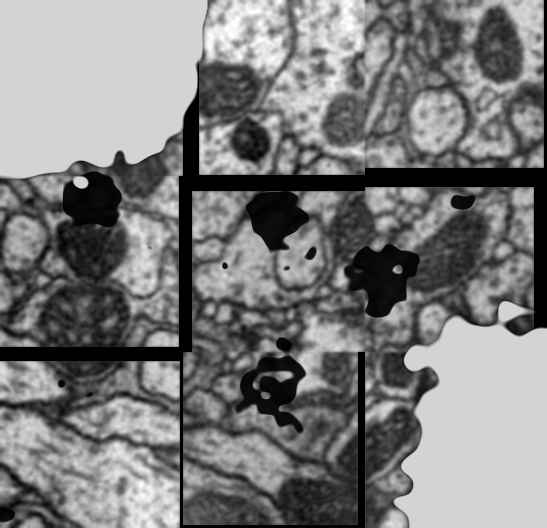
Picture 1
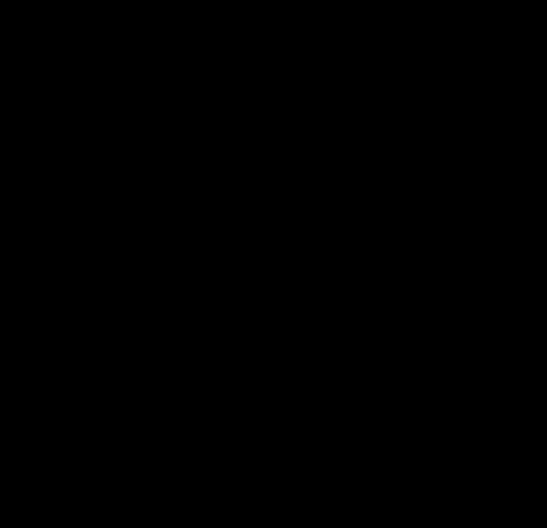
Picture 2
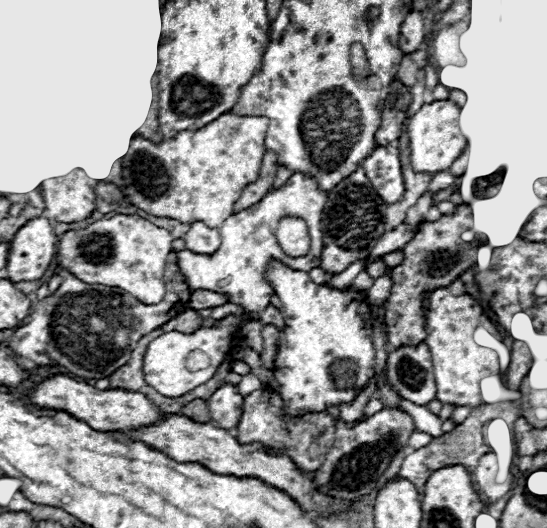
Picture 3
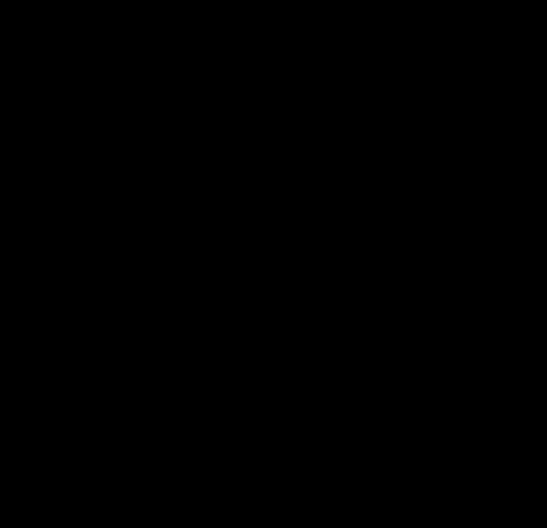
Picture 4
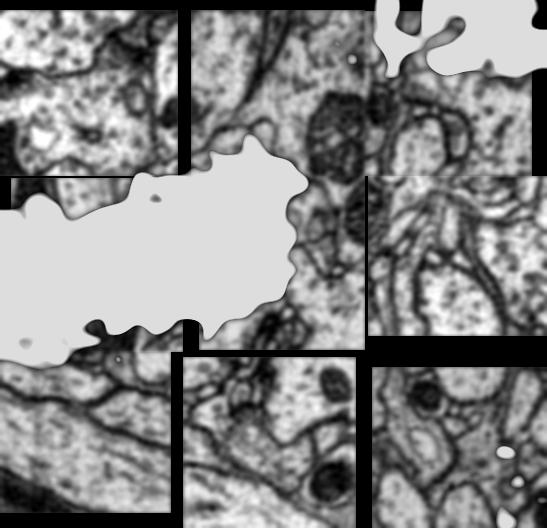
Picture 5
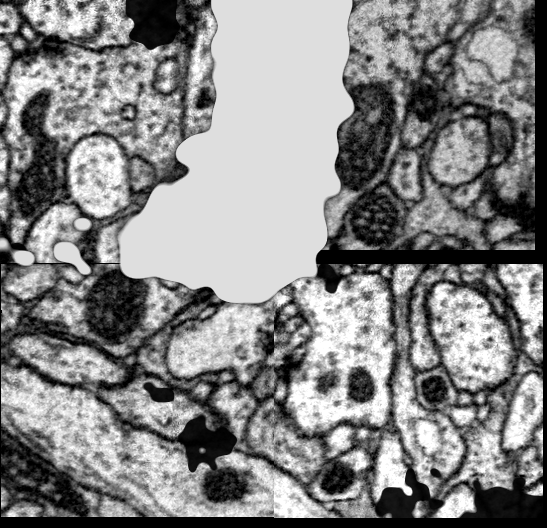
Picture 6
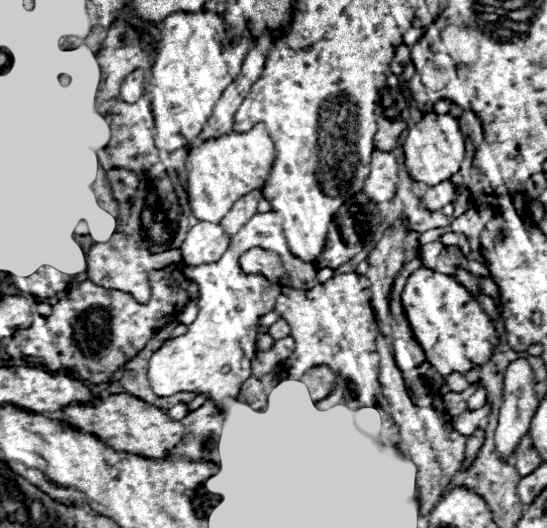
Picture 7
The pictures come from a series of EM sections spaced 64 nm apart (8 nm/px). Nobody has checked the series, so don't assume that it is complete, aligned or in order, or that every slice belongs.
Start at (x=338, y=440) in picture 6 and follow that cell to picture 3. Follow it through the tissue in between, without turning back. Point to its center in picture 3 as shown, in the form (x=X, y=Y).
(x=353, y=412)

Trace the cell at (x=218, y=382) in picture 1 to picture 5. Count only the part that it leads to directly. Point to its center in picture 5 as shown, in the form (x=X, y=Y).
(x=214, y=415)

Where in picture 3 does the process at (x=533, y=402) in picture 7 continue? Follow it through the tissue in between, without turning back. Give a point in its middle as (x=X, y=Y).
(x=522, y=360)

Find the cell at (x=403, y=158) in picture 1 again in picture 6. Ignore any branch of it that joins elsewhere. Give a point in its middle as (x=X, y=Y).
(x=404, y=179)

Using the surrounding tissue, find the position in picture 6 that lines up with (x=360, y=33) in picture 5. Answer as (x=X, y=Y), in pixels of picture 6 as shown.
(x=391, y=22)

